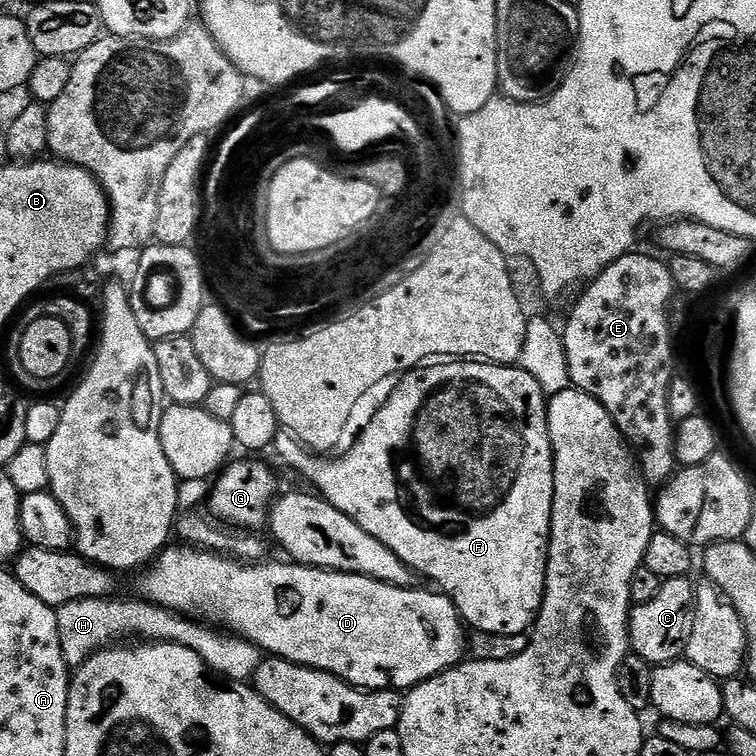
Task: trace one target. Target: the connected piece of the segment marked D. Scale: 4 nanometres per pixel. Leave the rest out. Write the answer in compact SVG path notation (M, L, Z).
M169 546L147 565L139 573L140 592L143 599L151 604L157 604L163 608L169 608L171 612L181 616L195 618L200 622L207 622L212 626L219 626L229 633L244 637L260 647L260 651L272 658L288 660L291 664L301 664L304 668L317 668L323 672L329 672L352 684L355 688L363 688L369 692L387 692L389 690L407 690L416 684L421 684L424 680L436 676L439 672L445 672L447 668L452 668L461 663L466 656L466 625L460 619L460 611L452 605L449 596L441 594L439 591L423 592L420 586L410 588L399 588L390 586L381 580L375 580L369 576L355 576L349 572L329 572L326 568L309 568L306 564L287 562L288 564L268 564L269 562L241 562L227 554L209 552L202 548L191 546Z

